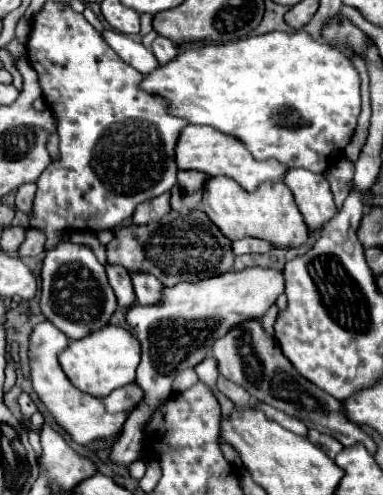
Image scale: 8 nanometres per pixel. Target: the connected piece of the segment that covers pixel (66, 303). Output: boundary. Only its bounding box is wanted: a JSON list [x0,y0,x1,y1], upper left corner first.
[40,241,116,339]

